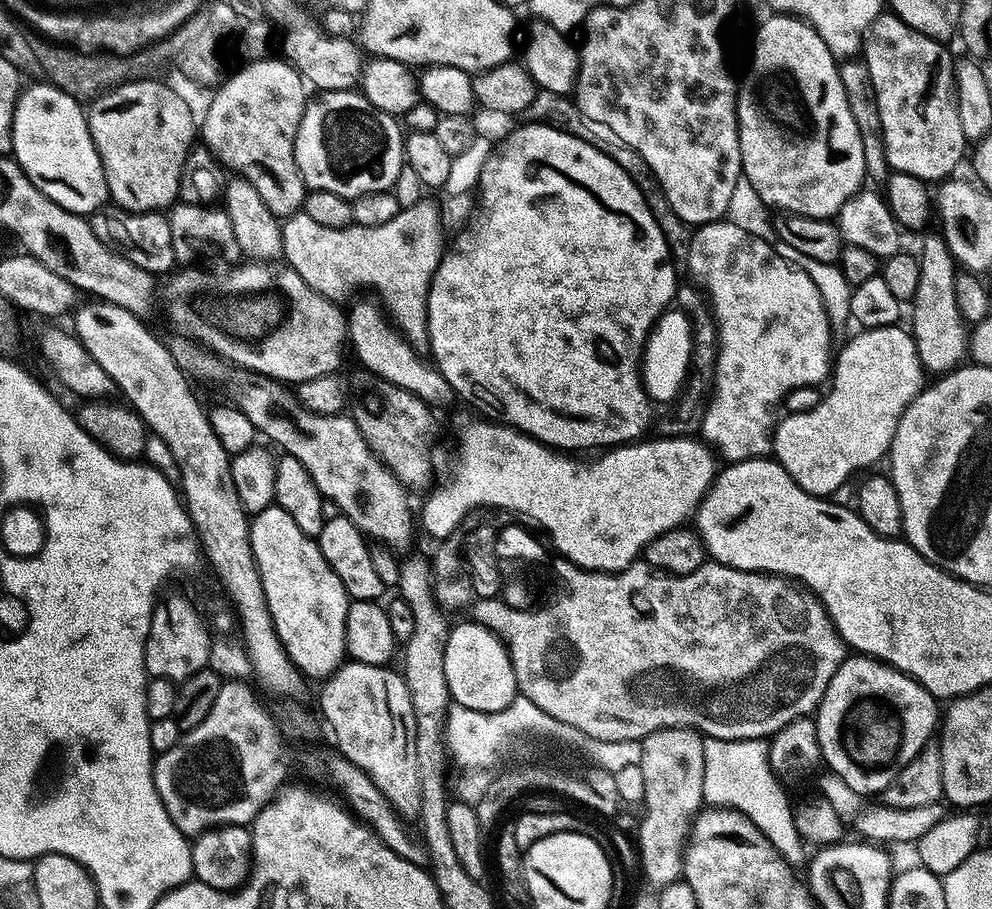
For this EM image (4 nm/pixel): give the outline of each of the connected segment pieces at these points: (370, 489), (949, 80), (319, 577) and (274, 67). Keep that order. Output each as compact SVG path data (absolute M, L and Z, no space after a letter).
M267 378L253 381L245 386L244 401L239 401L238 407L254 422L257 433L269 436L281 453L298 458L310 470L310 478L314 478L314 486L325 501L333 500L369 541L377 540L388 548L406 547L412 540L412 520L414 524L414 508L412 512L408 505L409 489L370 450L355 419L348 414L319 416L301 407L283 383Z
M890 10L881 11L878 18L874 18L874 22L870 22L870 26L864 31L864 46L862 49L862 60L868 65L870 72L870 80L873 83L874 94L877 96L878 115L881 119L881 130L884 135L885 142L885 158L888 160L889 169L892 172L905 172L906 174L914 174L914 178L925 182L943 181L945 178L951 177L952 172L960 164L960 159L965 159L966 141L962 134L962 122L958 119L958 106L956 105L956 74L954 71L954 56L947 52L945 45L938 40L932 40L926 34L922 34L918 30L914 30L910 26L906 26L906 22L902 22Z
M273 506L251 517L250 542L258 574L262 578L262 590L270 606L274 630L278 630L278 638L286 654L305 677L331 676L346 660L346 610L350 603L338 574L334 574L326 558L322 558L322 550L315 539L298 530L294 518L290 518L290 514L281 508Z
M283 58L254 60L240 67L244 68L215 89L202 140L204 136L225 169L241 171L273 214L287 218L304 207L306 185L294 158L294 142L310 92L300 71Z

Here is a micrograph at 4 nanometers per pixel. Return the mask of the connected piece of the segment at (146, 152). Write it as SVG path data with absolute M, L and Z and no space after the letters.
M156 78L129 80L127 83L122 83L111 90L105 91L103 94L97 95L92 102L92 109L89 107L86 112L88 129L90 130L90 138L94 142L94 146L100 155L102 170L106 178L106 186L108 187L111 203L117 208L126 208L131 212L156 212L159 210L171 209L172 205L177 203L179 196L176 195L179 194L180 184L182 188L182 181L186 176L186 167L184 168L184 163L188 160L188 151L192 148L192 139L194 139L195 136L197 139L198 136L198 125L190 116L189 107L182 102L182 98L174 93L167 84Z

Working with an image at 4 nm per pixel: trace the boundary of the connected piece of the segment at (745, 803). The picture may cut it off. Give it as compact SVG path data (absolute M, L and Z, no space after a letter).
M705 737L703 744L703 796L712 808L738 811L779 850L793 866L804 858L805 845L794 822L794 808L782 790L781 781L770 769L768 747L761 740L726 740Z

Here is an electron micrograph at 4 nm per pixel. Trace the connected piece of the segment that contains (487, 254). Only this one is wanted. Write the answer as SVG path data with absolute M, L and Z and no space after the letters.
M528 122L524 128L518 126L510 133L508 137L500 141L493 147L489 157L486 158L485 166L482 168L480 181L478 185L478 203L475 205L475 213L460 232L455 233L453 242L445 251L443 258L440 260L438 270L432 279L432 285L428 291L428 342L427 347L432 348L431 359L436 365L436 369L442 374L442 378L446 380L452 387L453 393L457 397L469 400L470 403L476 404L481 400L486 407L492 408L491 415L499 418L501 421L507 422L513 428L517 428L519 432L524 432L527 436L533 436L535 440L542 444L547 444L549 448L557 450L576 450L572 448L600 448L607 449L609 446L623 446L639 441L645 435L644 431L652 424L652 409L654 404L649 399L644 383L641 380L641 360L644 359L644 346L647 342L648 335L651 333L652 327L656 324L656 320L666 311L673 303L676 295L676 285L678 277L677 265L668 254L666 246L666 238L662 234L662 230L658 226L658 222L654 218L654 214L650 210L650 206L646 206L646 198L638 190L638 186L630 178L630 174L626 174L626 170L622 170L622 166L618 166L618 162L614 162L606 154L602 154L594 146L582 139L579 134L573 134L571 131L565 130L560 126L553 126L547 122Z

